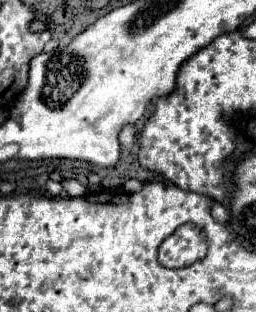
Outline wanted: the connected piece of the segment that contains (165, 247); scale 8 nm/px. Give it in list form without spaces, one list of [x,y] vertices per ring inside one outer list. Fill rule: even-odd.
[[[185,224],[177,228],[159,248],[159,262],[169,268],[181,268],[197,262],[207,252],[205,236],[193,224]]]

